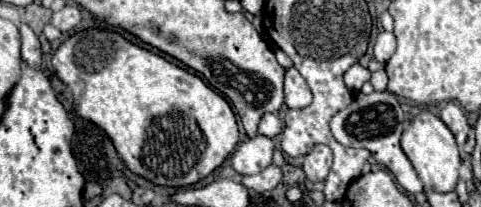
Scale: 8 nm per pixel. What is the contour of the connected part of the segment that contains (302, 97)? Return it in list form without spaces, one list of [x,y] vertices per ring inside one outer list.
[[[287,68],[285,72],[285,104],[289,108],[305,108],[311,104],[311,90],[295,68]]]

